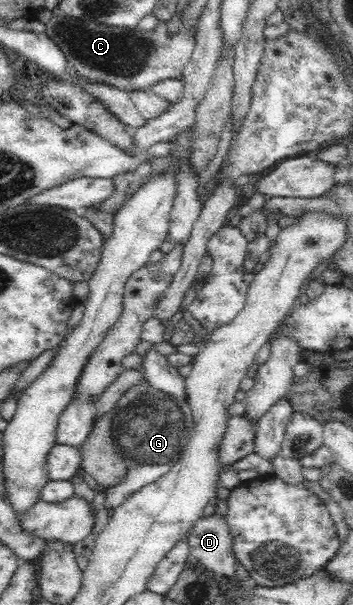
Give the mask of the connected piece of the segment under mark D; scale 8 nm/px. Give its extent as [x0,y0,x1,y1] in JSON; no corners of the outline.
[186,513,237,579]

